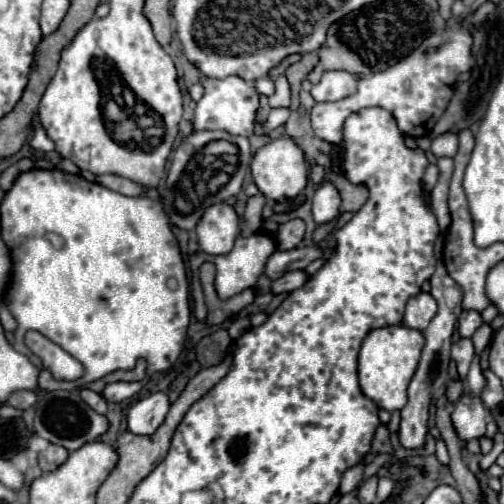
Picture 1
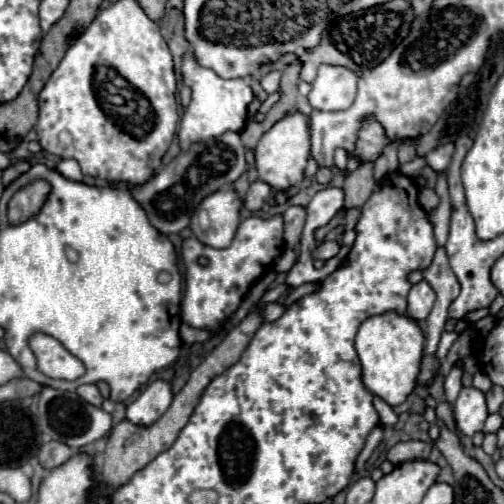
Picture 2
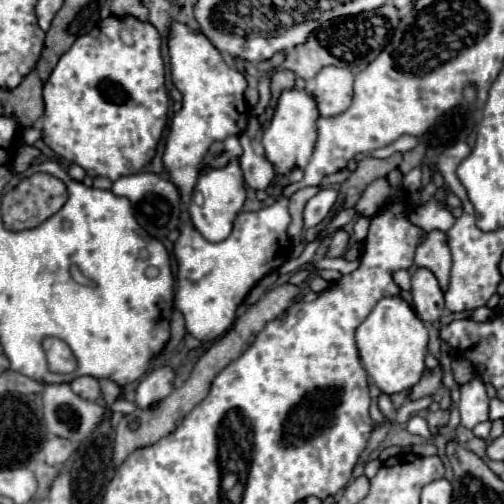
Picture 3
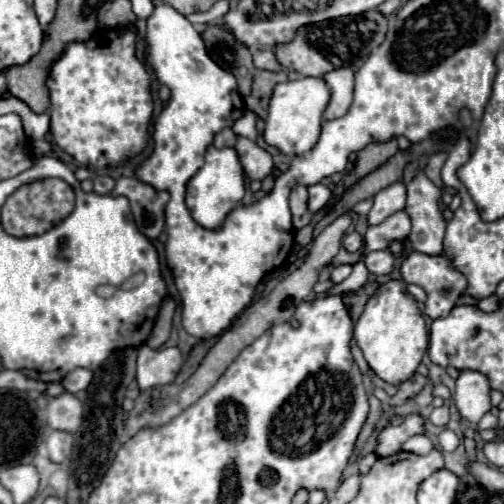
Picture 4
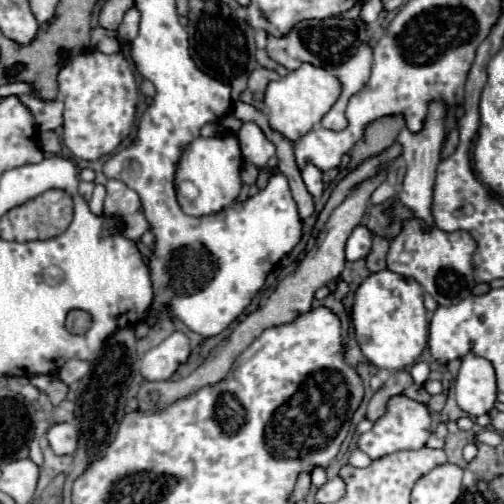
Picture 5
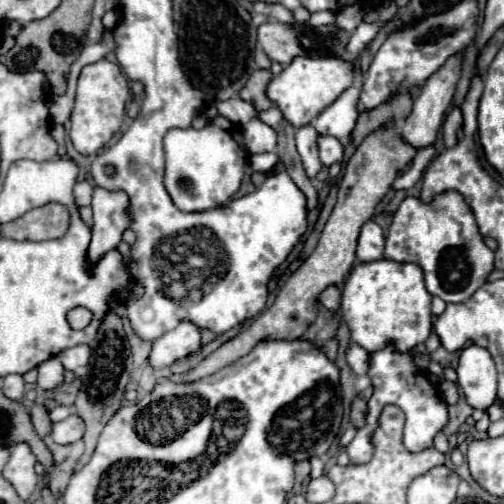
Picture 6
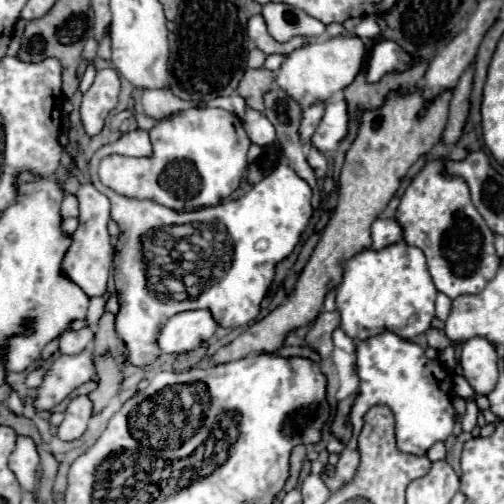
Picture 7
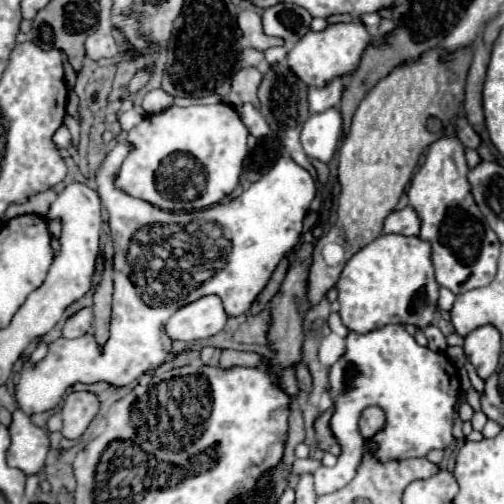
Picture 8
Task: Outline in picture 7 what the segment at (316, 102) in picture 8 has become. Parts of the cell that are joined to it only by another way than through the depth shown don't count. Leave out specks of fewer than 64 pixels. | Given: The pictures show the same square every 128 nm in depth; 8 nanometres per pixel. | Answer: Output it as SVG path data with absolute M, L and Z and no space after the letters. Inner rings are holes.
M316 104L316 106L304 110L302 122L300 122L300 130L298 130L302 144L308 144L308 146L312 144L312 134L314 134L314 130L316 130L316 126L318 126L322 114L324 114L324 104Z

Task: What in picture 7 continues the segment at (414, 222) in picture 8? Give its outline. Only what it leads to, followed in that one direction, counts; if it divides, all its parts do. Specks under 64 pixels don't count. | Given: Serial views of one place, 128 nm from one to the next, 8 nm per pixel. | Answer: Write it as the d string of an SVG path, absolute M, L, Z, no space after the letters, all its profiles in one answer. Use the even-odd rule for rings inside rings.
M376 220L372 222L372 228L370 228L370 234L372 234L372 246L370 250L382 250L390 244L396 244L400 242L400 224L396 220Z

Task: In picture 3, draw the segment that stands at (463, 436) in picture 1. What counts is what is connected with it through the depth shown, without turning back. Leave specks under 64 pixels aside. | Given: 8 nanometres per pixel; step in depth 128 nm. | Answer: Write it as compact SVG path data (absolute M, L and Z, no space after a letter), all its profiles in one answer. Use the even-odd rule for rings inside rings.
M474 378L468 384L462 384L460 386L460 402L458 402L462 426L472 430L476 424L486 422L488 420L488 404L490 404L490 398L486 396L486 388L480 378Z

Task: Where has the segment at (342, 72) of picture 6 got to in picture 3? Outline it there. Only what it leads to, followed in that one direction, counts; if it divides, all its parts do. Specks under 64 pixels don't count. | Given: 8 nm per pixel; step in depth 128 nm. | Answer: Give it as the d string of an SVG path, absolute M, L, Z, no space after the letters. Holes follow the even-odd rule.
M310 90L282 92L278 106L276 106L276 112L274 112L274 118L262 136L264 156L274 166L276 174L288 176L294 168L306 168L306 164L312 156L312 150L314 150L314 142L316 142L316 120L318 120L318 116L320 114L316 112L316 102L312 100Z

